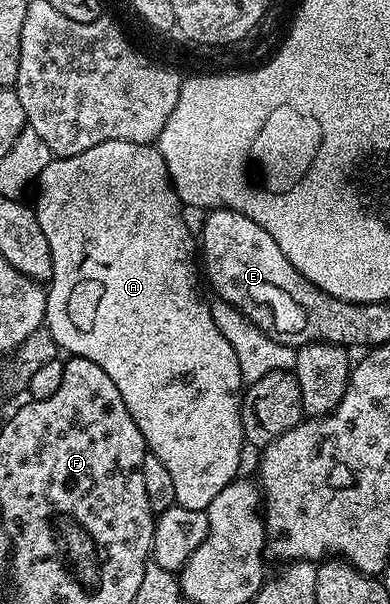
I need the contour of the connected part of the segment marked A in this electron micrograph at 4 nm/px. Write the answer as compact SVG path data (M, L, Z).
M109 140L105 144L97 144L97 148L89 148L89 152L81 152L77 156L69 156L68 158L52 157L51 163L39 173L37 179L38 186L39 195L36 196L35 202L33 201L33 209L37 216L37 224L41 224L41 232L45 232L45 236L49 240L49 252L53 256L53 272L51 273L50 283L46 287L47 317L45 319L45 329L53 336L53 340L59 346L60 351L66 352L68 355L76 358L93 360L93 364L105 368L105 376L109 376L109 380L113 380L113 384L117 384L117 392L121 392L121 400L125 400L125 408L129 408L129 416L133 416L133 424L137 424L137 428L145 440L148 451L155 454L157 460L161 460L161 464L165 464L166 470L169 471L169 477L173 480L173 492L175 493L176 503L185 508L206 510L207 505L213 500L213 496L217 496L217 492L221 492L221 488L225 488L230 482L234 482L240 473L239 461L243 458L243 450L245 451L243 429L241 428L241 404L243 403L245 383L241 376L241 364L237 364L237 352L233 352L233 344L229 344L229 340L225 340L225 336L221 336L221 328L217 328L217 324L213 320L208 299L205 300L199 295L199 278L195 275L195 266L197 270L197 242L196 239L195 242L191 239L193 231L188 219L186 217L183 219L185 207L179 201L179 195L176 194L175 187L171 184L171 177L167 174L167 165L161 156L161 152L151 144L133 144L129 140Z

